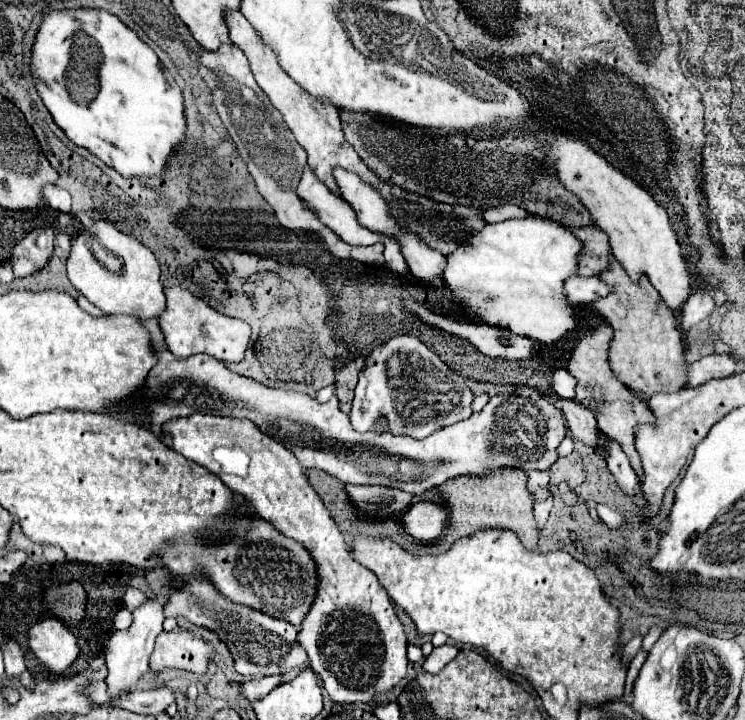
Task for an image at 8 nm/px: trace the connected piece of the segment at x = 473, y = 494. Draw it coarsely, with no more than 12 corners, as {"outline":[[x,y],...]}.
{"outline":[[523,470],[441,484],[451,524],[433,544],[389,534],[415,556],[447,552],[485,528],[509,528],[527,550],[537,534]]}

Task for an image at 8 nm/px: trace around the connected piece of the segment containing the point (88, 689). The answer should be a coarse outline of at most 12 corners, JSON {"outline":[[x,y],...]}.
{"outline":[[91,682],[87,684],[85,694],[91,696],[95,704],[111,702],[107,684]]}

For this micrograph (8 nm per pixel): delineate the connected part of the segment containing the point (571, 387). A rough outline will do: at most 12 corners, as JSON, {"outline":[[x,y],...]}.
{"outline":[[567,370],[553,372],[553,388],[561,398],[575,396],[575,378]]}

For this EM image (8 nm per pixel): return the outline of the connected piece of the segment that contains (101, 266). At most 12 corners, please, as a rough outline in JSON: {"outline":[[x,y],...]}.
{"outline":[[95,220],[67,274],[105,314],[165,310],[157,258]]}

